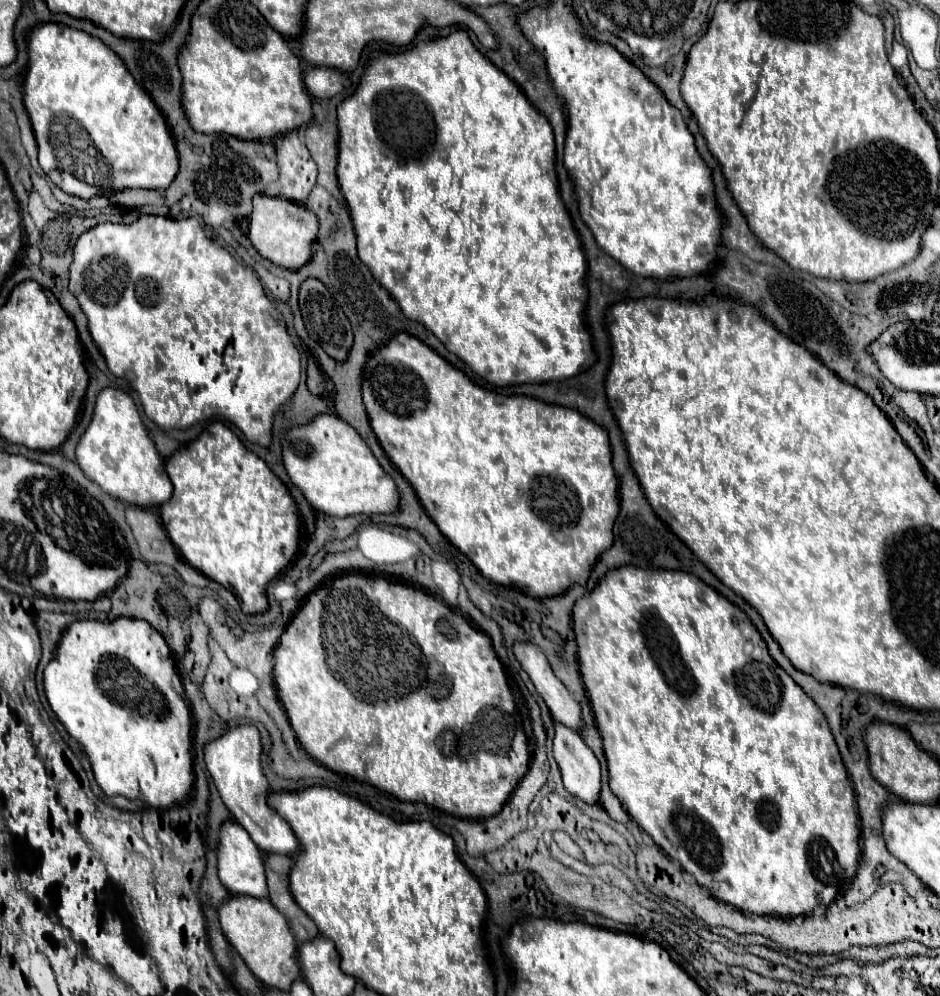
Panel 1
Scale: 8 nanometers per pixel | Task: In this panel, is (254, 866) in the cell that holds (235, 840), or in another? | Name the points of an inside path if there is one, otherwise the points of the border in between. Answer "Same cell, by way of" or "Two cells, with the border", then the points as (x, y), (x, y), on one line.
Same cell, by way of (246, 852)

